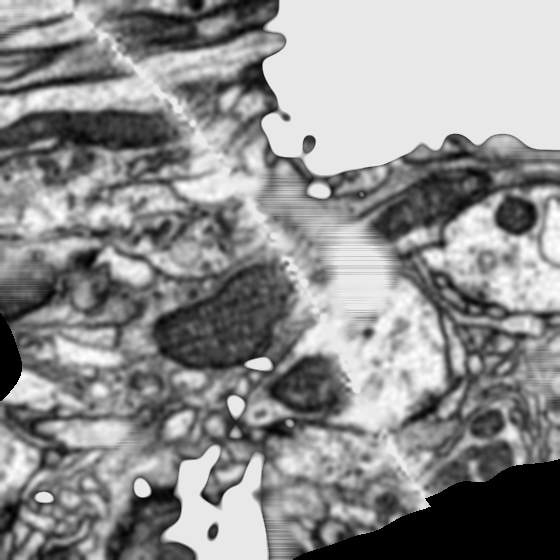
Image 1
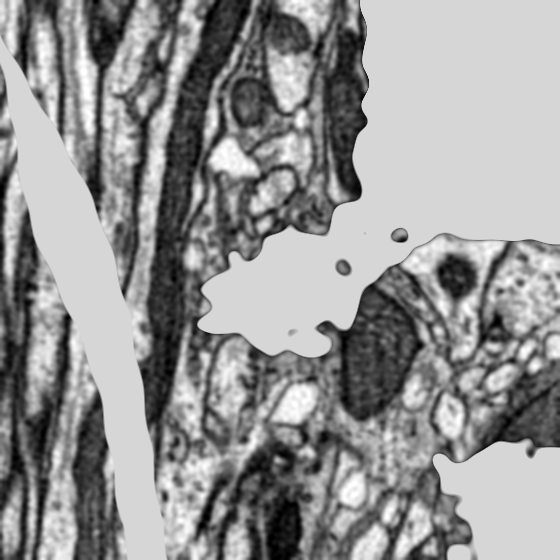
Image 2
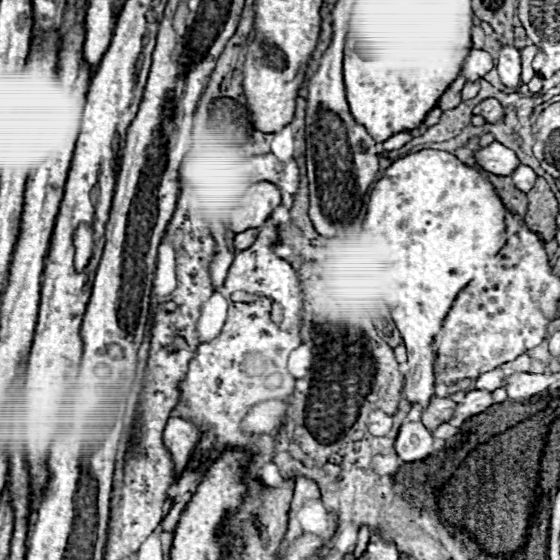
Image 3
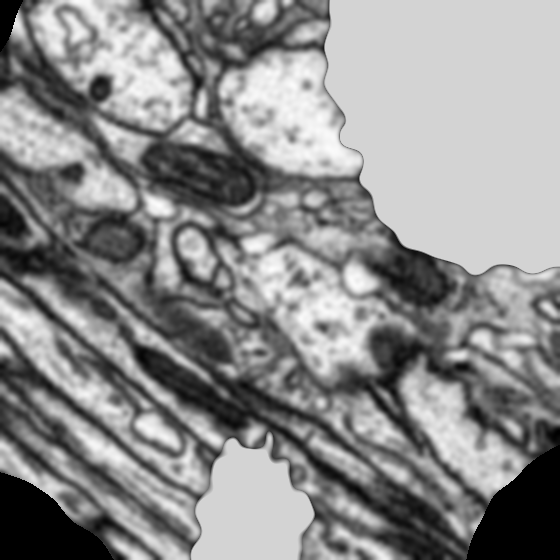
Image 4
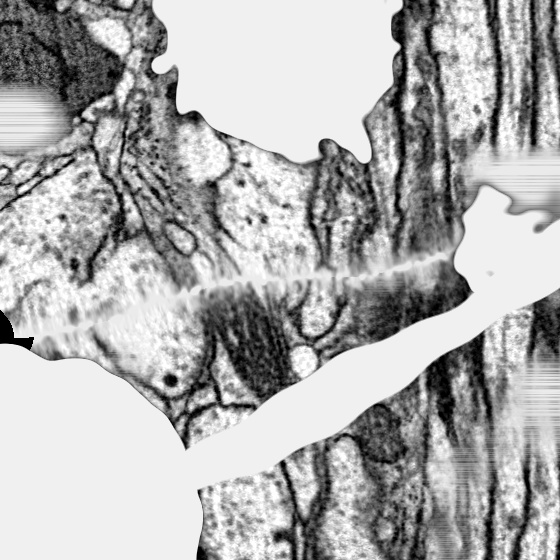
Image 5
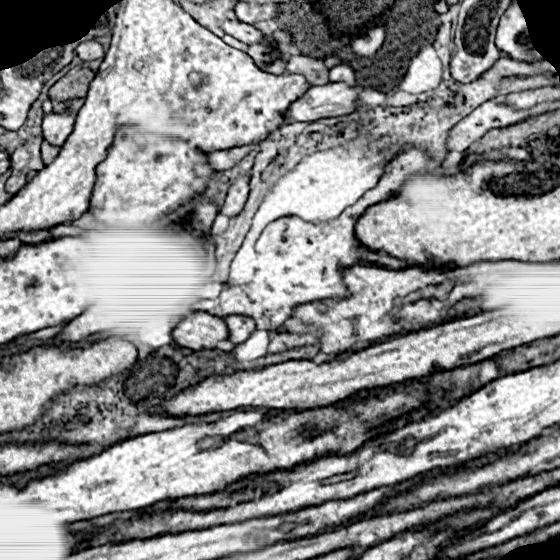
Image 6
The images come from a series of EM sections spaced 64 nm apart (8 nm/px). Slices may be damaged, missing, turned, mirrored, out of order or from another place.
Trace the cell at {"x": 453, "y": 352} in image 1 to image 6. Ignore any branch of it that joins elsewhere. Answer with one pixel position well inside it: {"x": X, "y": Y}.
{"x": 56, "y": 127}

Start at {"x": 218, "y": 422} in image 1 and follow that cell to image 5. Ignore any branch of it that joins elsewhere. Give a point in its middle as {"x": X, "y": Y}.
{"x": 77, "y": 138}

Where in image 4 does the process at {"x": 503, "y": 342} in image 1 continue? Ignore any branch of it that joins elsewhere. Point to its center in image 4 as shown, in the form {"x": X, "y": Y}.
{"x": 214, "y": 3}

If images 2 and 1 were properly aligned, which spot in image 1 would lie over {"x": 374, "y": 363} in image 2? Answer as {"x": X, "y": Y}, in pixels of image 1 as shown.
{"x": 197, "y": 334}

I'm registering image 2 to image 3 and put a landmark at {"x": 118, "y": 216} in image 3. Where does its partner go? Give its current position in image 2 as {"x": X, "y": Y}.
{"x": 150, "y": 207}

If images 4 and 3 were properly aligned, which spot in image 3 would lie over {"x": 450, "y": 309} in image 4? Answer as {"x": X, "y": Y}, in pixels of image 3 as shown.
{"x": 318, "y": 458}

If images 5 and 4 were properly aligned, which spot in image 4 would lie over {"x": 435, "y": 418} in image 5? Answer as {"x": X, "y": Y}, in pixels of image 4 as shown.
{"x": 91, "y": 284}

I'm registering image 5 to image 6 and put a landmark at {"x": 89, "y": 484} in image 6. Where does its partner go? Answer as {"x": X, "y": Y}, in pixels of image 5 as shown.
{"x": 458, "y": 526}

